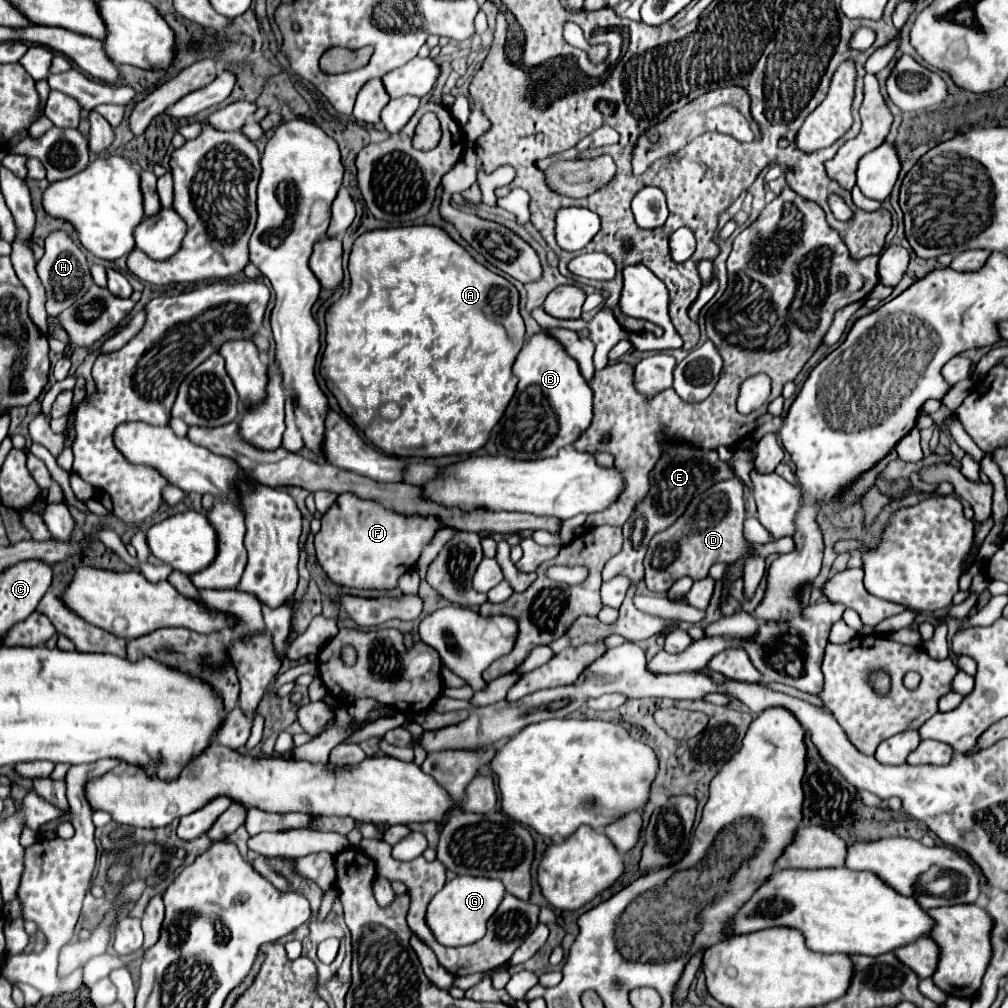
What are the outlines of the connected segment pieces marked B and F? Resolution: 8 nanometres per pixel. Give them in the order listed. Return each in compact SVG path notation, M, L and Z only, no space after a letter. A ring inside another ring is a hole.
M549 331L527 337L525 347L517 355L513 373L519 377L517 391L499 421L497 449L513 459L553 457L561 447L573 445L575 439L591 425L593 391L583 379L579 365L563 351Z
M341 493L329 511L321 517L321 531L315 535L315 551L321 569L327 573L329 581L341 587L353 589L377 589L391 591L397 587L397 581L403 573L411 571L421 557L425 545L429 545L439 529L445 523L439 515L421 515L421 513L397 513L383 507L373 499L359 499L353 493Z

